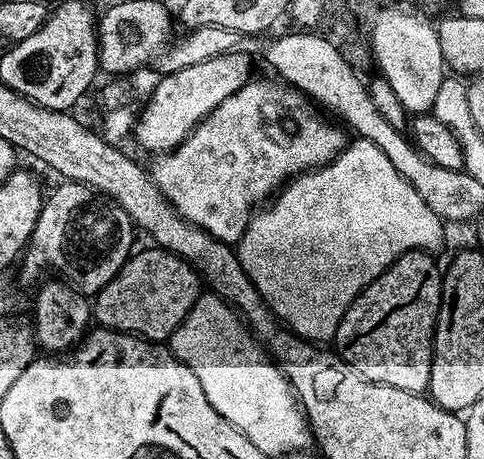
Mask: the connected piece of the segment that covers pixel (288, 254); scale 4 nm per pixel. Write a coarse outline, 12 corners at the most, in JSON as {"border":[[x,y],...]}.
{"border":[[354,139],[237,244],[274,315],[330,341],[445,224]]}

